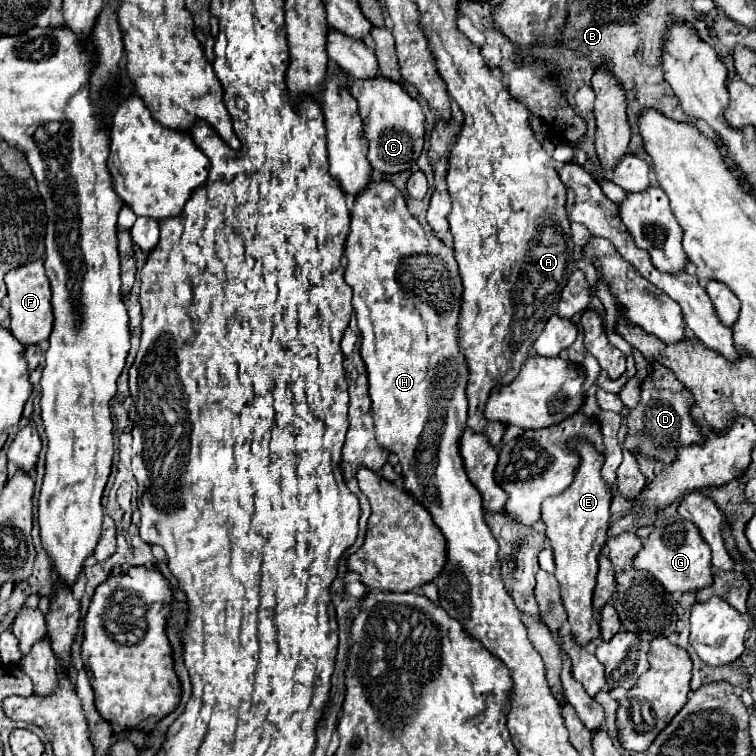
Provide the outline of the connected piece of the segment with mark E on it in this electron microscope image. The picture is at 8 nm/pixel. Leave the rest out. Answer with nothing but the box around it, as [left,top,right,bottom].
[543,441,613,647]

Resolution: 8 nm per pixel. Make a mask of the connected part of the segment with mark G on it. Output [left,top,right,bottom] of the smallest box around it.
[633,517,713,593]

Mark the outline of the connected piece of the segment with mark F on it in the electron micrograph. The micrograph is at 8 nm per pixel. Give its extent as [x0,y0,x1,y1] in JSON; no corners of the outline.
[5,259,53,345]

